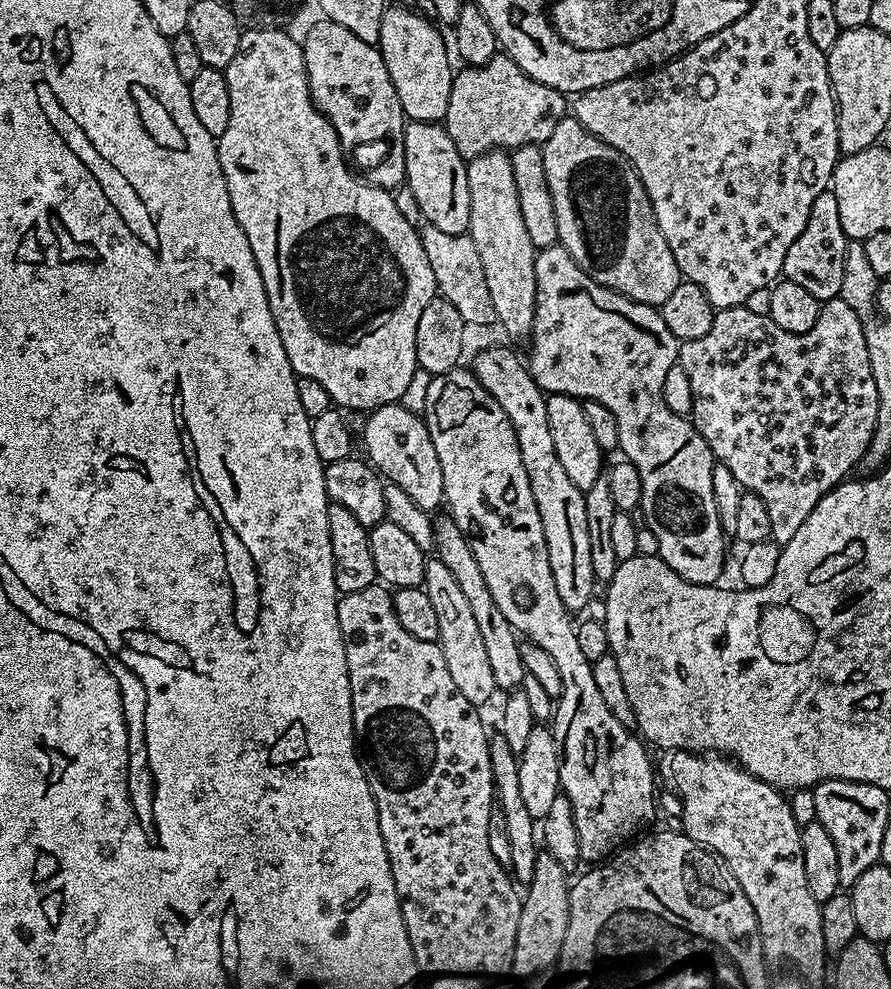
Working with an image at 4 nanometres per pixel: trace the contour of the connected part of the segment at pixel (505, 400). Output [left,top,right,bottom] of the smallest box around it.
[470,348,598,614]

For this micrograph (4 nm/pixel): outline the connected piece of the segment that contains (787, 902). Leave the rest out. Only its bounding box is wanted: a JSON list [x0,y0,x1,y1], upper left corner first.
[672,751,822,968]

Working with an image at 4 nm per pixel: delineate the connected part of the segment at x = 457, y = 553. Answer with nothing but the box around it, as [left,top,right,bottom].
[434,515,526,689]

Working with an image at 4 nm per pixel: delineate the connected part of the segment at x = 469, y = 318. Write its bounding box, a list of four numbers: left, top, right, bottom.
[419,223,497,328]

